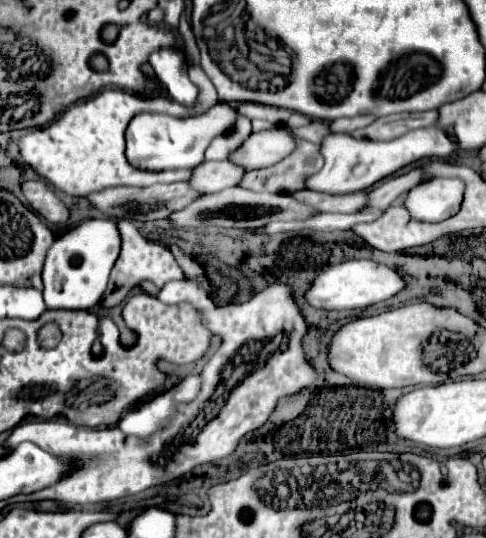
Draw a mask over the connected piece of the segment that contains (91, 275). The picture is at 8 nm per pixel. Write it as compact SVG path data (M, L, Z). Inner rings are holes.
M89 219L57 237L47 251L43 267L43 299L47 307L73 311L95 307L107 287L111 267L119 257L119 241L113 219Z

